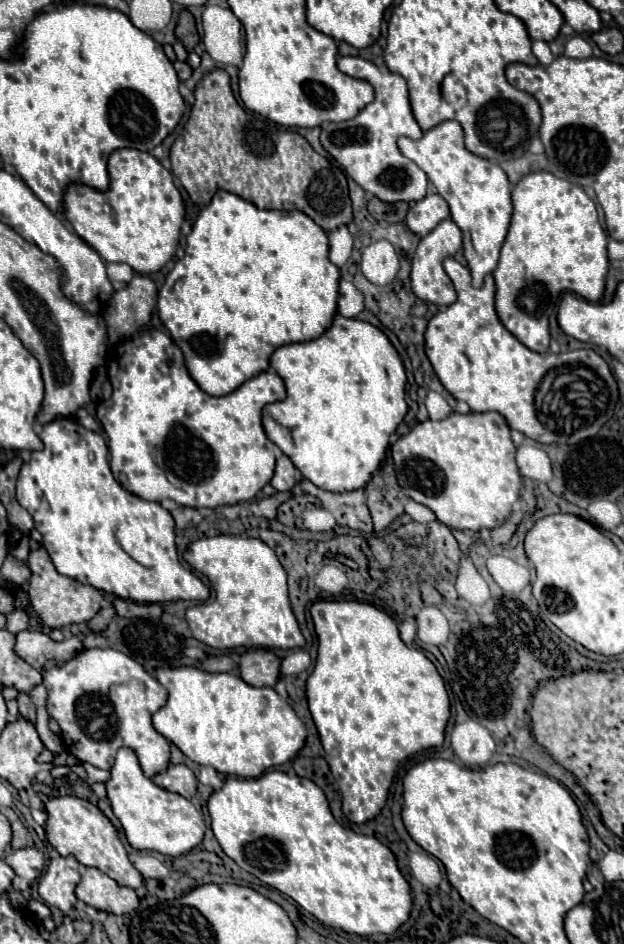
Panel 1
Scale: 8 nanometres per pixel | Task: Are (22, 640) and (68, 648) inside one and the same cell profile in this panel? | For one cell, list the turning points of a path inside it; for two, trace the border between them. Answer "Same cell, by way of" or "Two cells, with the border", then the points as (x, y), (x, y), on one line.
Same cell, by way of (45, 648)

